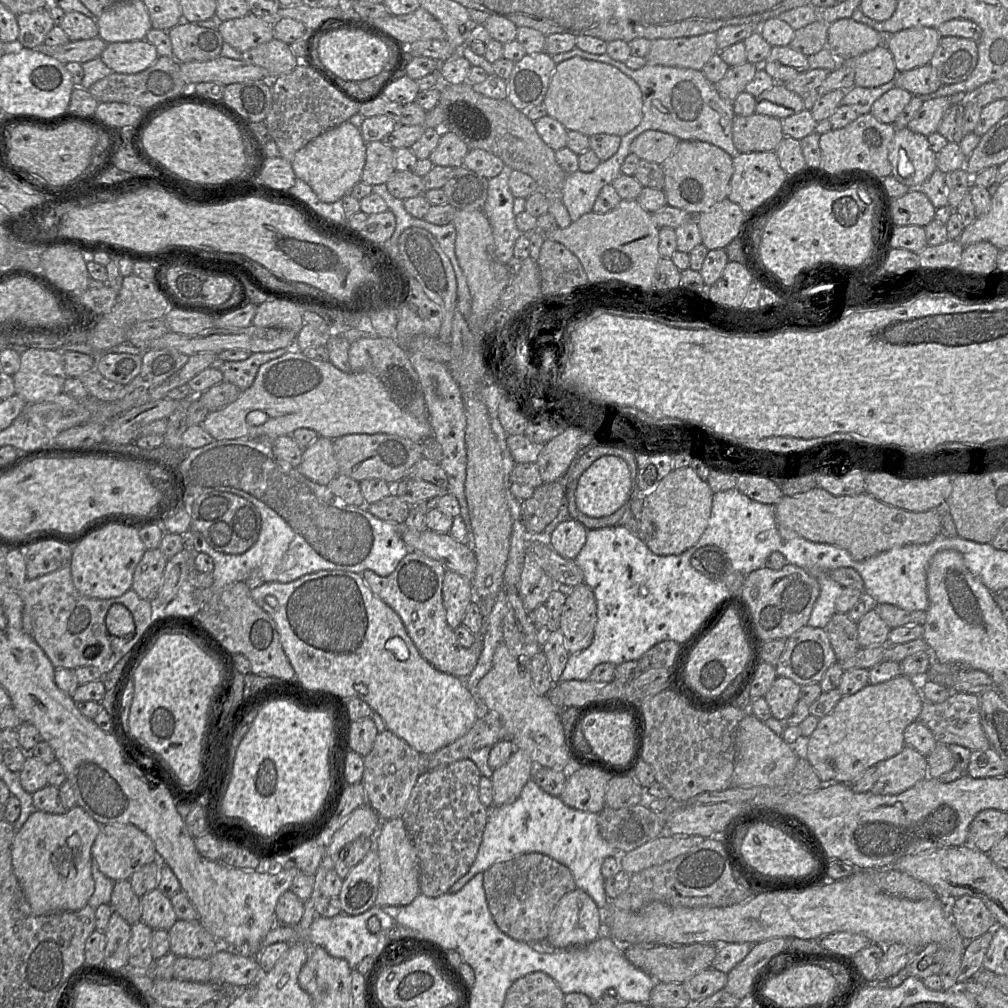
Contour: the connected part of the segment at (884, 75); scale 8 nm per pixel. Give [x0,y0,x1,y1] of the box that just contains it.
[841,44,897,87]

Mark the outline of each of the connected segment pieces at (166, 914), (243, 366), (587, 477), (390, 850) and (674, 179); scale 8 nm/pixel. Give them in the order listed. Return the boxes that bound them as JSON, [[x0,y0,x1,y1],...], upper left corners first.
[[141,889,178,931],[215,348,291,391],[576,456,631,517],[374,817,420,906],[660,140,733,215]]

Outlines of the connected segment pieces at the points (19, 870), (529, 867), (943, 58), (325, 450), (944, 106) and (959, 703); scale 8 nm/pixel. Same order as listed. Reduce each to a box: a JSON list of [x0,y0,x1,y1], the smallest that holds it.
[[12,806,101,916],[483,852,577,946],[929,37,978,85],[297,436,339,486],[907,97,951,136],[918,692,990,751]]

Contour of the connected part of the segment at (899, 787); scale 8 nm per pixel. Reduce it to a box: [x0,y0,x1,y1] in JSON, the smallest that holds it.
[870,745,928,795]

